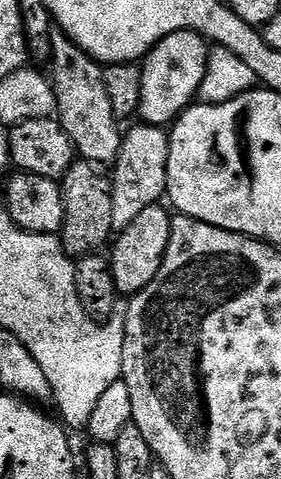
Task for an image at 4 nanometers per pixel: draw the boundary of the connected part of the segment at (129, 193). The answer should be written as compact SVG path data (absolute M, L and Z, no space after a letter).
M139 125L121 137L120 151L110 174L114 204L110 220L112 229L116 232L134 224L134 219L145 208L157 205L168 193L169 131L159 126Z

